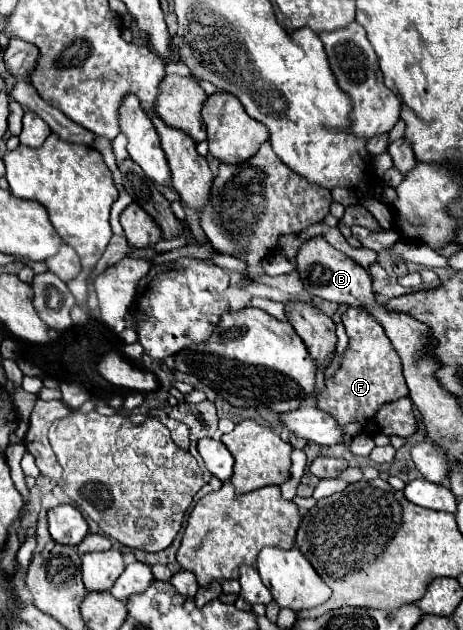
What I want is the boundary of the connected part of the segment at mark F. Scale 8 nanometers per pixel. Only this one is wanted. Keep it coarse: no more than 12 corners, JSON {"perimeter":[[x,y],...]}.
{"perimeter":[[365,309],[343,313],[349,345],[317,407],[341,429],[379,433],[407,397],[397,351]]}

